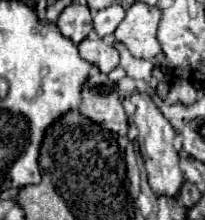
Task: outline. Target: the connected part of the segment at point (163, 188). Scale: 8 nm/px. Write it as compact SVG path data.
M134 94L130 98L130 102L136 106L134 118L132 122L138 128L138 146L140 146L140 154L144 160L144 168L148 174L148 184L152 188L152 192L156 196L168 196L168 198L178 198L180 186L184 182L182 170L180 170L180 160L178 160L178 152L172 146L172 140L176 136L174 128L170 126L170 122L162 116L162 112L156 108L156 104L150 100L148 94Z

